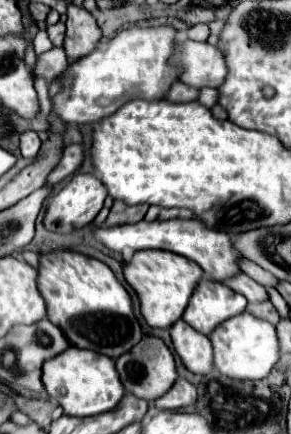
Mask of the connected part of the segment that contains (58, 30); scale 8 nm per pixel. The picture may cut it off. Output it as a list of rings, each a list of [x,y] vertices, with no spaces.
[[[56,23],[56,25],[50,25],[48,27],[48,37],[50,41],[54,43],[54,47],[62,47],[62,41],[64,41],[64,23]]]

